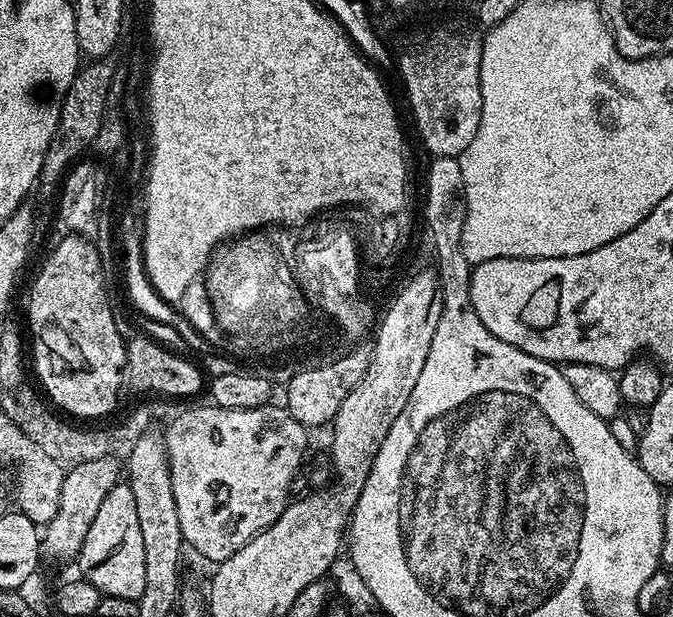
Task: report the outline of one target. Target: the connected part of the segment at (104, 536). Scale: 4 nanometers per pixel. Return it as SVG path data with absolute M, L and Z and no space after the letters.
M119 482L106 494L78 557L83 579L92 583L104 596L139 601L146 590L146 549L138 528L138 509L128 482Z

